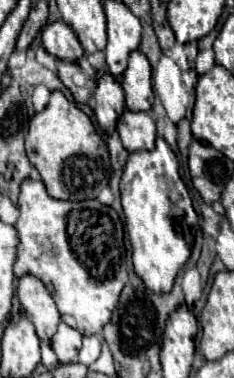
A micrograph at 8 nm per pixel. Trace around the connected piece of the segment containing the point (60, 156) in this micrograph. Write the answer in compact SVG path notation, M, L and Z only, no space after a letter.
M54 90L50 94L48 106L40 114L34 114L28 134L26 134L26 154L32 166L36 166L36 170L40 172L42 182L46 184L46 190L52 198L60 198L60 200L98 198L100 190L108 186L108 180L112 176L110 154L108 154L108 146L104 144L102 136L94 128L92 120L72 100L68 100L60 90Z

